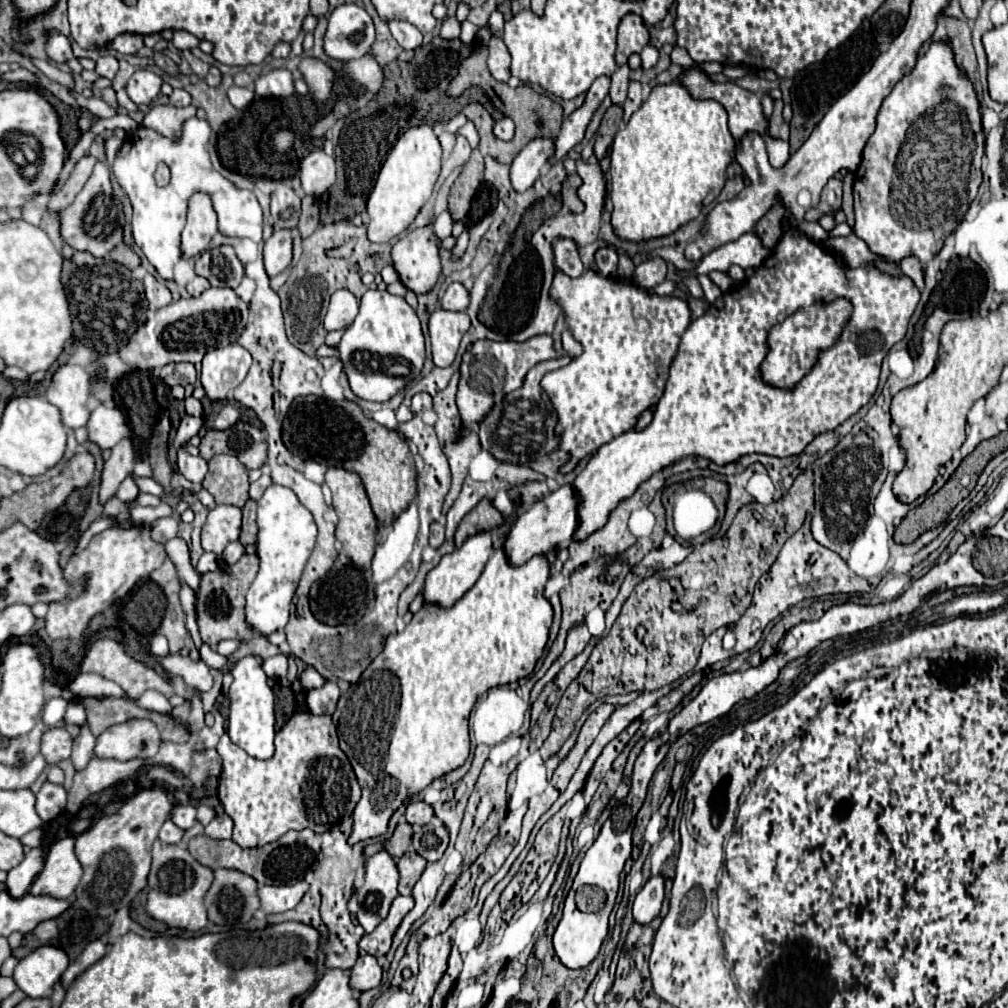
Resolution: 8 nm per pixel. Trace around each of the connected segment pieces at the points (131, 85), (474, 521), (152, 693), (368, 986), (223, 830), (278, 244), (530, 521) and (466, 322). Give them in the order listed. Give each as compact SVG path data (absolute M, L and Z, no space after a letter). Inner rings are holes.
M138 70L134 76L128 80L128 96L136 104L150 104L162 86L162 76L150 72L150 70Z
M482 498L474 506L474 510L470 510L470 514L466 514L462 518L462 522L458 524L454 542L456 542L456 546L462 546L462 542L468 536L474 536L474 534L484 532L484 530L494 530L500 524L502 524L502 514L492 506L492 502L488 498Z
M148 690L148 692L140 694L138 698L132 698L132 702L136 702L138 706L142 706L146 710L150 708L150 710L160 712L160 714L170 714L172 712L172 706L170 706L168 698L160 692L156 692L156 690Z
M360 952L360 958L350 968L350 986L354 990L364 992L380 986L380 980L382 980L382 968L378 966L376 958L366 952Z
M218 814L208 826L206 826L206 836L216 838L216 840L226 840L232 836L232 826L234 822L230 822L230 818L226 814Z
M278 230L264 242L264 266L270 278L286 270L292 262L290 230Z
M564 484L556 492L550 492L542 500L536 500L520 514L518 522L512 526L506 538L506 554L510 554L510 562L522 564L530 560L534 554L550 552L558 544L562 548L568 546L576 528L578 528L578 496L572 484Z
M438 308L432 312L428 330L432 340L432 358L440 368L448 368L458 352L464 332L470 328L470 316L466 312L448 312Z

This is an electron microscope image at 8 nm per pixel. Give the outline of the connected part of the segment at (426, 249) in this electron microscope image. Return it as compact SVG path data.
M432 226L412 230L408 236L398 240L392 248L392 260L406 288L416 294L430 292L442 270L438 238L434 236Z

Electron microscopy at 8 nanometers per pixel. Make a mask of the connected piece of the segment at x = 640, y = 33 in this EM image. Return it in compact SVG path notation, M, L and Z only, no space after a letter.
M626 14L618 26L618 48L616 48L618 66L626 62L630 54L642 52L642 48L648 44L648 38L650 34L642 18L638 18L636 14Z

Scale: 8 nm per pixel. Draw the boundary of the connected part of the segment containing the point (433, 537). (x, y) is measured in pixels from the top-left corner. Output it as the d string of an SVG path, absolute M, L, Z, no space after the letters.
M440 522L430 524L430 546L438 548L444 542L444 526Z

